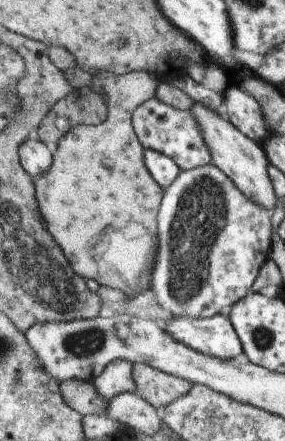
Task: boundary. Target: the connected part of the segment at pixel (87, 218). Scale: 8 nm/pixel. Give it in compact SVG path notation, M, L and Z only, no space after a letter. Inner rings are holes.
M132 71L122 75L114 73L90 73L106 95L106 119L95 126L84 124L70 128L56 142L50 167L31 179L38 213L50 237L58 243L71 271L82 279L96 279L104 285L118 285L116 277L94 275L94 261L88 255L88 239L94 237L94 223L104 225L100 229L118 231L130 223L148 223L148 233L156 235L158 206L163 189L152 179L142 161L143 147L132 131L132 111L147 99L154 98L158 81L146 71Z

